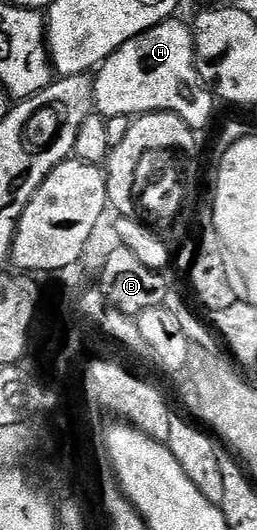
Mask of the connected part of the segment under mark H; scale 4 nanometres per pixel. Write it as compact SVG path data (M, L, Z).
M179 18L163 20L157 26L137 34L121 46L94 73L95 112L104 118L136 118L150 112L180 111L179 97L186 94L197 76L195 38Z

